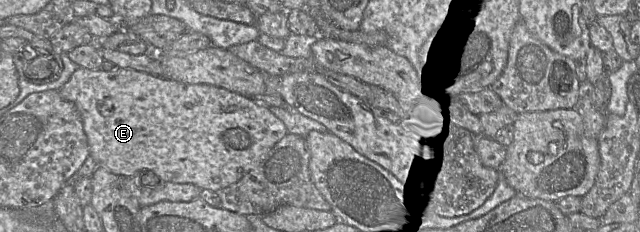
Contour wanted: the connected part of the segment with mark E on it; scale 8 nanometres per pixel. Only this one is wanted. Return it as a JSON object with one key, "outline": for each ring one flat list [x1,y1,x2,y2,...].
{"outline":[[79,66,58,91,63,99,74,103,80,113,83,129,88,139,90,156,98,166,102,166,119,176,133,176,141,171,152,171,163,182,192,183,201,189,220,191,236,183,246,173,257,167,271,148,288,133,285,124,271,112,269,107,251,98,222,87,210,84,183,83,132,68,117,67,112,71,105,71]]}

